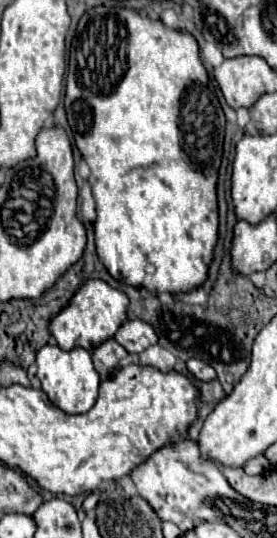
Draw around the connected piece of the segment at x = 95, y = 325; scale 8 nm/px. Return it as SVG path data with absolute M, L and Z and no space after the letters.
M89 279L77 291L75 299L71 299L71 307L67 307L67 311L61 311L53 319L49 329L51 329L51 335L57 339L57 345L63 347L65 351L75 347L83 347L91 351L93 347L99 347L105 341L115 337L119 327L129 319L127 309L129 309L129 299L123 291L117 291L99 279Z

